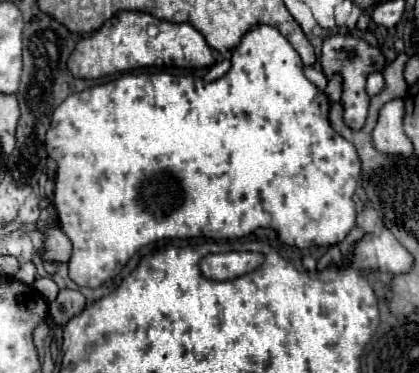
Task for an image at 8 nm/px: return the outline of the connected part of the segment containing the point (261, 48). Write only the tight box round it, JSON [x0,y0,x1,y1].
[46,25,360,287]

